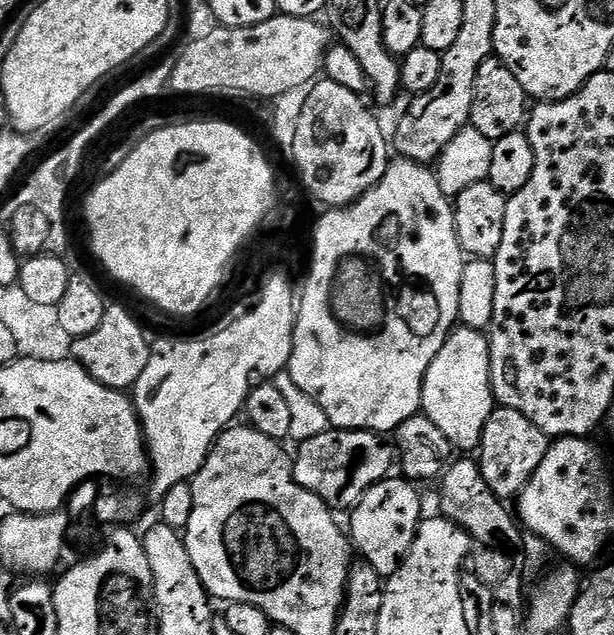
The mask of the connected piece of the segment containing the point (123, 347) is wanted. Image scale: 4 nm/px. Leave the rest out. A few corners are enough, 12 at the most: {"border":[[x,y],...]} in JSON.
{"border":[[112,303],[71,359],[97,382],[134,389],[152,345],[135,316]]}

